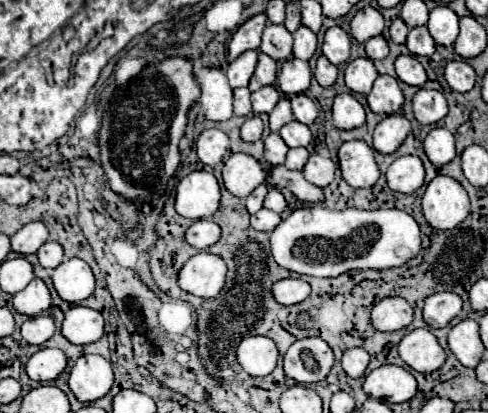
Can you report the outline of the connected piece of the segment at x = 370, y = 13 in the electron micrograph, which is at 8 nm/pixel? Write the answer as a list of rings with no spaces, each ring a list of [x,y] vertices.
[[[374,7],[360,9],[350,21],[350,33],[360,43],[366,43],[368,39],[380,35],[382,31],[384,31],[384,17]]]

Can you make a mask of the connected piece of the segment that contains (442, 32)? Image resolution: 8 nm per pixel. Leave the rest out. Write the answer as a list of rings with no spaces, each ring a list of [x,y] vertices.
[[[438,5],[430,11],[426,27],[438,45],[450,47],[458,37],[458,15],[448,5]]]

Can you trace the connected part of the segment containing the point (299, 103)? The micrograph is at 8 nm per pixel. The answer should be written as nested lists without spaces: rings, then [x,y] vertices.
[[[304,93],[290,97],[290,101],[292,101],[294,119],[300,121],[300,123],[304,123],[304,125],[312,125],[314,119],[318,117],[318,109],[316,109],[314,101],[308,95],[304,95]]]

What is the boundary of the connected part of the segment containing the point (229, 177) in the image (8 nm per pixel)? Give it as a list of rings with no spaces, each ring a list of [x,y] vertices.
[[[232,153],[222,167],[224,187],[236,197],[248,197],[260,183],[264,183],[266,175],[262,173],[260,163],[246,153]]]

